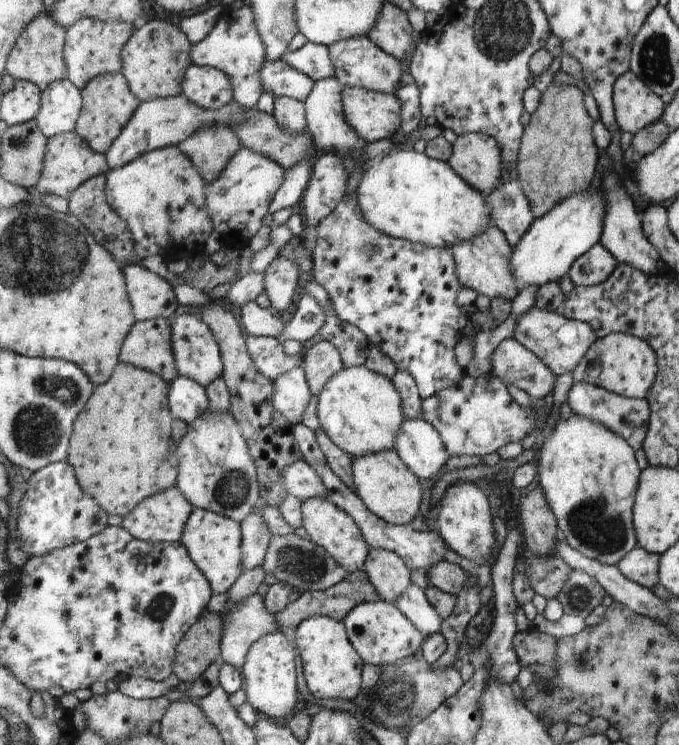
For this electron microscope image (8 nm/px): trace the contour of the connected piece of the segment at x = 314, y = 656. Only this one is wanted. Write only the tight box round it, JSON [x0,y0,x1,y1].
[291,615,362,701]

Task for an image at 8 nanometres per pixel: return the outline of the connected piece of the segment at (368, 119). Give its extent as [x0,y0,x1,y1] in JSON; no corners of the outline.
[341,87,402,143]

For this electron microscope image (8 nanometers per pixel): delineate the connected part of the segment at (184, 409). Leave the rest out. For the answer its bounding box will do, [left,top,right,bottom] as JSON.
[170,376,210,425]

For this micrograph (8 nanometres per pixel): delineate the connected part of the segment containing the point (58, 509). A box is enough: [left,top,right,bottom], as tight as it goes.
[19,461,108,557]

